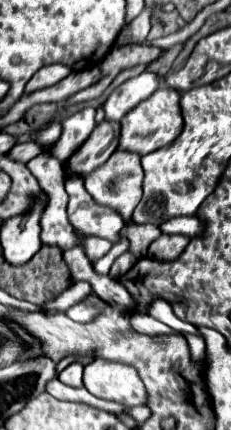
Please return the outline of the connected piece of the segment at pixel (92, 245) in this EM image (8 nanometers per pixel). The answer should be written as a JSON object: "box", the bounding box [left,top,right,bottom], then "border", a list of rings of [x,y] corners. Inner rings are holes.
{"box":[84,238,112,262],"border":[[[88,238],[88,240],[84,242],[84,246],[86,246],[86,255],[92,262],[102,258],[102,256],[112,248],[110,242],[100,240],[100,238]]]}

